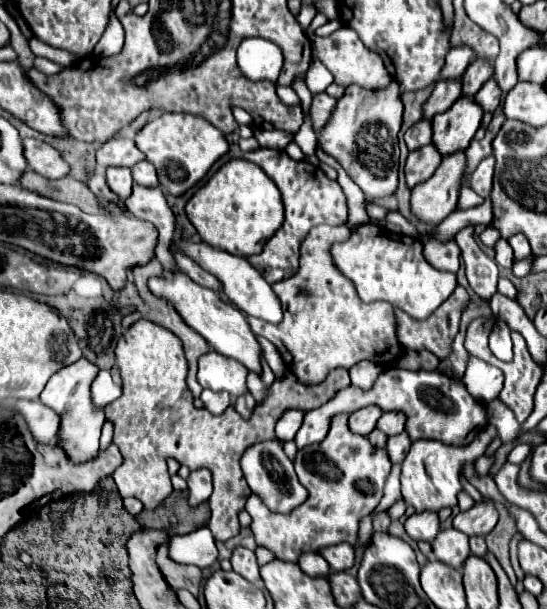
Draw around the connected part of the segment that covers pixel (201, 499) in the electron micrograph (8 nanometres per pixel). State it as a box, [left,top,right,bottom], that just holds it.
[188,468,212,508]

